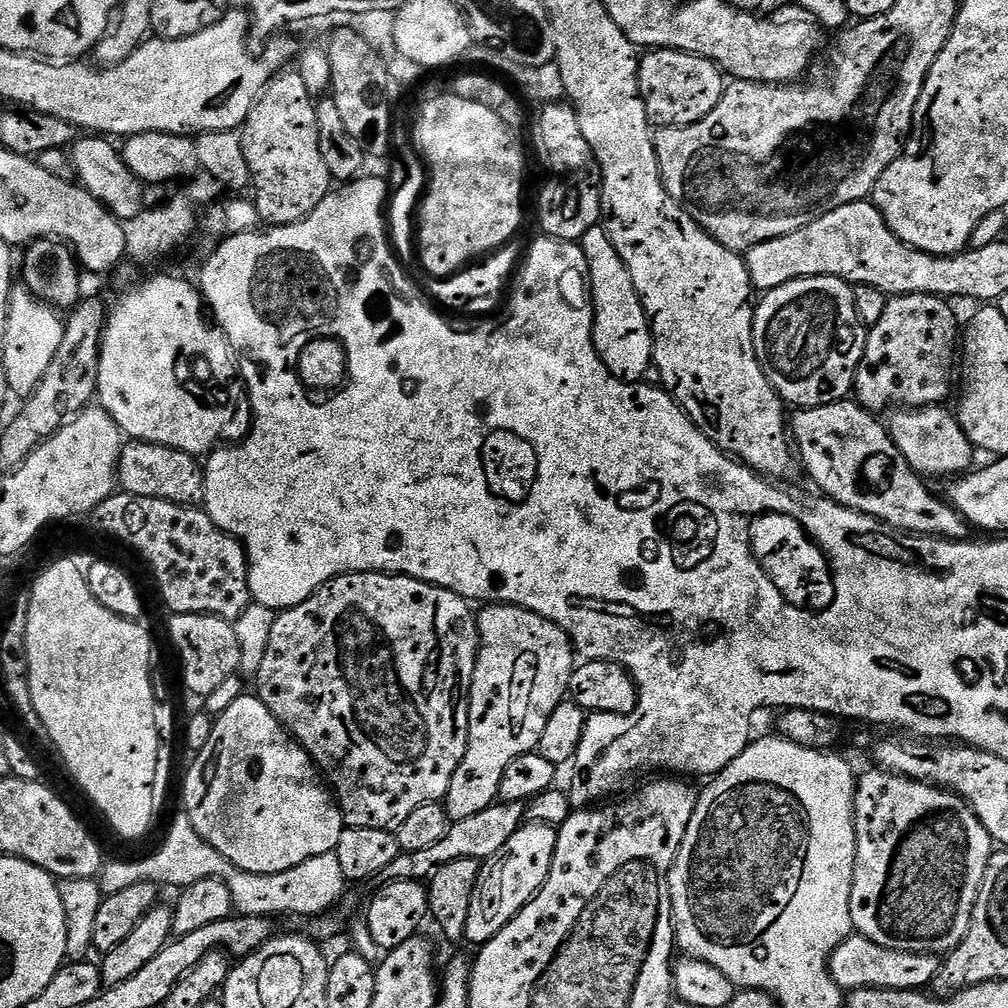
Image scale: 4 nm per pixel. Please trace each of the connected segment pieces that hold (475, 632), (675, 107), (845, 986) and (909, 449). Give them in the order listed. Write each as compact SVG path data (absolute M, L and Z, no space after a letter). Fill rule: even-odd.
M347 572L344 576L336 576L330 583L323 584L313 596L306 598L306 602L285 608L277 615L270 630L270 646L266 646L266 658L262 658L262 666L254 674L254 692L270 710L270 714L274 714L274 718L278 718L280 725L292 735L293 740L297 740L308 751L313 764L330 785L347 827L395 832L413 810L418 810L418 806L434 804L447 797L454 770L458 770L466 754L470 730L468 699L472 696L476 657L480 655L480 625L477 613L474 608L472 612L472 608L473 605L457 592L440 588L437 584L427 584L409 576L387 572Z
M657 48L640 56L640 93L646 106L648 119L657 129L661 128L685 128L694 122L702 122L714 106L724 96L726 87L725 73L720 71L719 66L702 58L698 54L679 52L673 48Z
M853 934L834 950L828 963L828 973L833 982L845 993L851 994L863 988L877 988L891 992L919 992L927 989L938 974L941 957L935 952L903 952L878 946L870 938Z
M929 406L900 410L897 411L900 413L886 424L894 446L902 450L902 458L906 458L912 469L925 478L931 476L955 478L973 467L974 449L970 438L966 438L959 419L953 413L951 416L946 409L944 406Z

